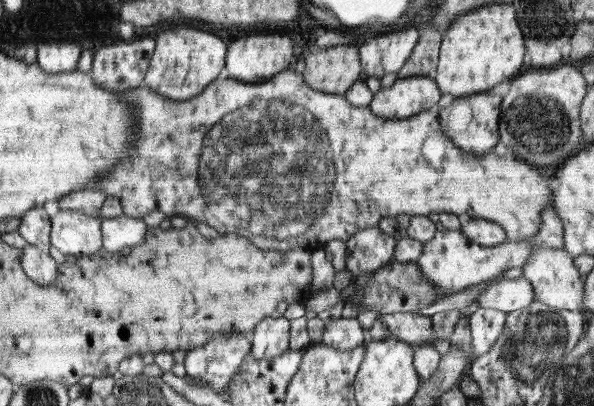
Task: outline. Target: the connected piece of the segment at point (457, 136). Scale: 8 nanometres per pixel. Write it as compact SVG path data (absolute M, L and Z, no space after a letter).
M489 92L455 98L449 107L438 111L441 131L450 137L459 149L464 149L466 153L485 155L494 149L500 139L498 125L501 103L502 98L499 95L492 95Z

